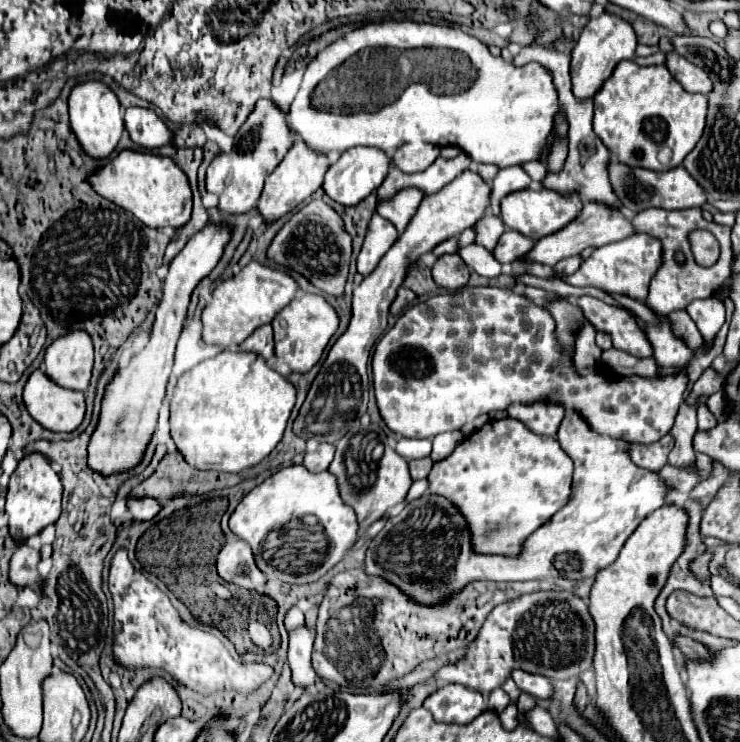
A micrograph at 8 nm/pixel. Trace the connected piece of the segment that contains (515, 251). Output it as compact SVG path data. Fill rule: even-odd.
M506 231L500 237L500 243L496 245L496 249L492 253L502 265L510 265L516 259L528 255L528 251L532 251L532 247L534 247L534 241L528 239L526 235L520 235L518 231Z

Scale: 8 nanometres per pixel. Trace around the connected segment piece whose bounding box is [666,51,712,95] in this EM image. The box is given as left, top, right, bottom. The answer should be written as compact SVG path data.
M676 51L666 53L666 67L672 73L672 77L676 77L688 93L706 95L712 89L712 81L708 77L708 73L704 69L696 67L694 63L690 63L688 59L684 59L682 55L678 55Z

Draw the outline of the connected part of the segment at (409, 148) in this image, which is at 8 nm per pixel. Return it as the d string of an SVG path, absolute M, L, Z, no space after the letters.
M406 143L398 147L392 155L394 167L398 167L404 173L418 173L424 171L434 163L434 159L440 155L440 147L432 147L430 143Z

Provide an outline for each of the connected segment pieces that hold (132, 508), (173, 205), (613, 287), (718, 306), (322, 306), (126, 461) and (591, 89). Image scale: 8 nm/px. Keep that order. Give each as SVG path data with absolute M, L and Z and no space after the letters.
M130 497L126 501L128 505L128 511L130 515L136 519L136 521L150 521L158 511L160 511L160 505L156 503L156 499L136 499L136 497Z
M120 151L100 173L90 177L90 183L98 195L120 205L136 215L144 225L152 229L174 227L180 229L192 215L192 191L186 173L166 155L152 155L140 151Z
M632 235L620 243L612 243L608 247L596 249L582 267L566 279L566 283L572 283L576 287L596 287L606 293L624 293L636 301L646 299L650 279L656 275L656 271L662 265L662 243L656 237L650 235Z
M708 297L708 299L700 299L700 301L692 301L686 307L688 315L692 317L692 321L696 323L698 331L702 333L704 339L704 347L712 347L720 327L724 325L724 303L716 297Z
M298 293L296 299L286 305L272 321L274 341L276 341L276 357L292 367L294 373L308 373L322 357L332 335L338 331L340 317L334 305L330 305L322 295L316 293Z
M208 221L206 227L200 229L186 243L186 247L172 259L168 275L164 279L164 297L156 309L156 321L152 327L150 343L136 357L132 357L132 361L126 367L122 367L112 379L112 383L106 387L100 421L88 445L88 465L92 469L100 473L118 473L140 463L156 427L160 401L164 397L164 389L172 371L174 351L182 325L186 321L190 295L196 289L196 285L218 265L224 247L230 243L230 239L232 227L228 223Z
M608 11L600 13L598 17L592 17L588 21L588 25L582 29L578 43L574 45L572 51L572 67L570 67L570 75L572 75L572 91L578 99L586 99L586 97L594 97L596 89L600 89L600 85L604 83L604 79L608 79L614 71L614 67L624 61L624 59L634 59L634 51L638 45L638 35L632 27L630 21L612 15Z

